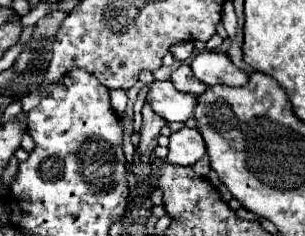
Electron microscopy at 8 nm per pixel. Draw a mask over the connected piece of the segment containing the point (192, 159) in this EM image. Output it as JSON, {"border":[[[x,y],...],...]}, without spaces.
{"border":[[[184,127],[182,131],[176,131],[170,135],[168,155],[164,159],[154,159],[154,171],[150,173],[150,181],[157,187],[158,171],[162,163],[174,163],[174,165],[194,165],[202,155],[206,153],[206,143],[200,135],[200,131],[194,127]]]}

